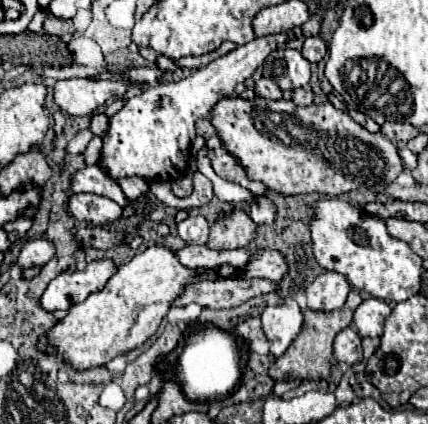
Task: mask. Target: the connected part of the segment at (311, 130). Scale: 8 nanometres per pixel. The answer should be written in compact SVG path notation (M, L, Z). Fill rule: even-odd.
M226 96L216 102L212 108L212 126L216 128L218 138L222 140L228 154L232 154L238 164L244 168L250 180L264 182L270 190L280 194L306 194L320 192L326 196L340 196L344 192L356 190L360 186L386 186L396 180L396 176L404 170L402 160L398 160L398 148L384 134L372 134L354 122L346 112L336 110L332 104L310 104L296 106L292 100L264 100L256 96L254 100L244 100L240 96ZM318 136L334 136L340 140L360 140L366 146L312 146L312 138Z

